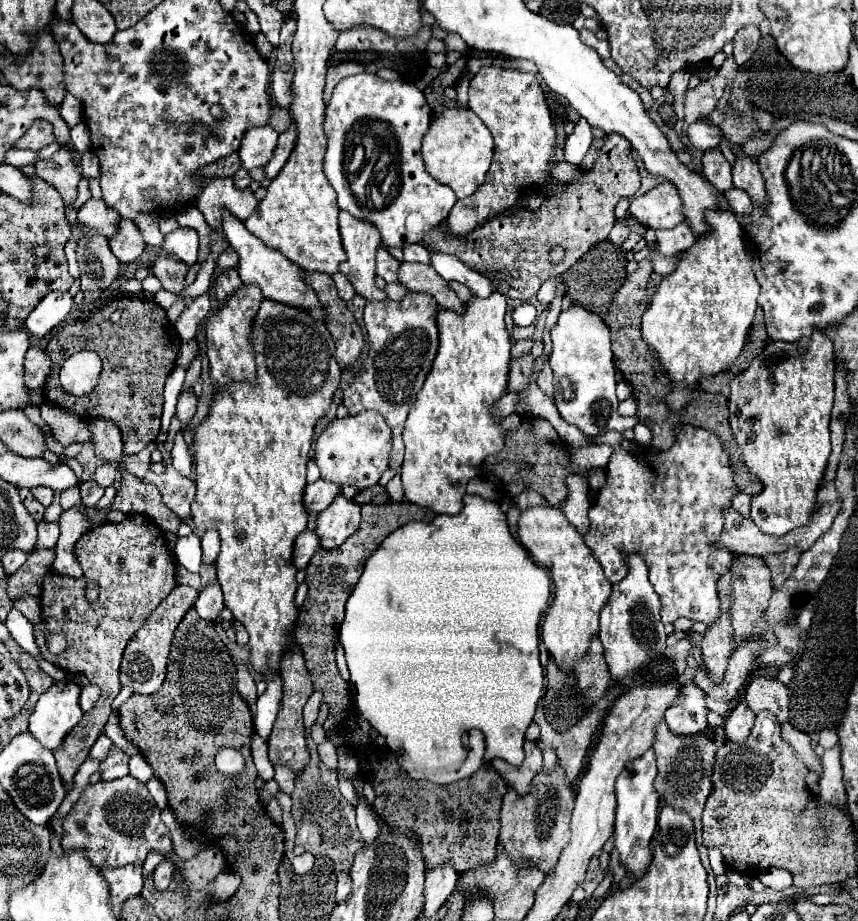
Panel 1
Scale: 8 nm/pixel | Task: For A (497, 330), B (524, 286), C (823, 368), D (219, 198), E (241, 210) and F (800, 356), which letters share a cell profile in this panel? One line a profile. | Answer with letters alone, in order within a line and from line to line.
A
B
C F
D E

